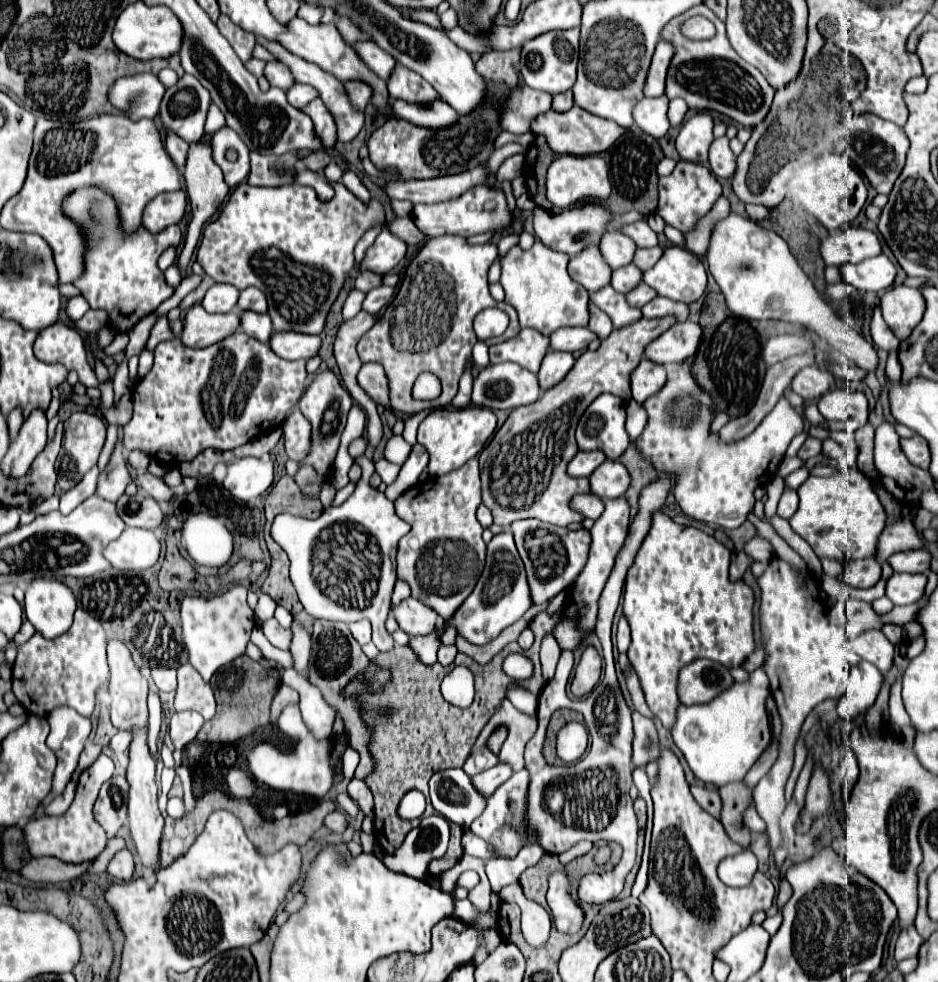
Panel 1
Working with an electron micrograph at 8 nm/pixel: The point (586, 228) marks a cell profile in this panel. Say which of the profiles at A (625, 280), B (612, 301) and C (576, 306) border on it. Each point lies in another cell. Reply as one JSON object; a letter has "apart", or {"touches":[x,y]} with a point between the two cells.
{"A":"apart","B":"apart","C":{"touches":[553,249]}}

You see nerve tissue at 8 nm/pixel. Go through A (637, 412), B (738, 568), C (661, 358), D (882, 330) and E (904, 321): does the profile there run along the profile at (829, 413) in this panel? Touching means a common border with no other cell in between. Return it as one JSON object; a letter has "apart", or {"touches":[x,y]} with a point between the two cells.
{"A":"apart","B":"apart","C":"apart","D":"apart","E":"apart"}

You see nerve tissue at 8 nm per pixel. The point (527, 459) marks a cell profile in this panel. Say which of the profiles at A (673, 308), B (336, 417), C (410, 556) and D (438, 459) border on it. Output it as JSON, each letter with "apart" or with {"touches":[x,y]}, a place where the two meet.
{"A":{"touches":[659,317]},"B":"apart","C":{"touches":[480,480]},"D":{"touches":[487,443]}}

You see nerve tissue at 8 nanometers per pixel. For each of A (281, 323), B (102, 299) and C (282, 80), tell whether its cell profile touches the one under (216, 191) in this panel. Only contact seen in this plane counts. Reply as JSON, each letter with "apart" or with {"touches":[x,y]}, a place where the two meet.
{"A":{"touches":[201,233]},"B":{"touches":[182,240]},"C":"apart"}

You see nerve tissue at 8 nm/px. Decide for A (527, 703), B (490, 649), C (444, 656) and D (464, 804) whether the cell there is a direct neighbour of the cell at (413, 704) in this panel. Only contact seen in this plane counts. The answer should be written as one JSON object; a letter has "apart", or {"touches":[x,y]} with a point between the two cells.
{"A":{"touches":[527,689]},"B":{"touches":[475,659]},"C":{"touches":[443,665]},"D":{"touches":[434,772]}}

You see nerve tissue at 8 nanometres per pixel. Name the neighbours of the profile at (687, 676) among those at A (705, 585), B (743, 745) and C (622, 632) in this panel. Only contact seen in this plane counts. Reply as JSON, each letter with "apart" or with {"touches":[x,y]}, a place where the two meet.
{"A":{"touches":[690,662]},"B":{"touches":[711,699]},"C":"apart"}

